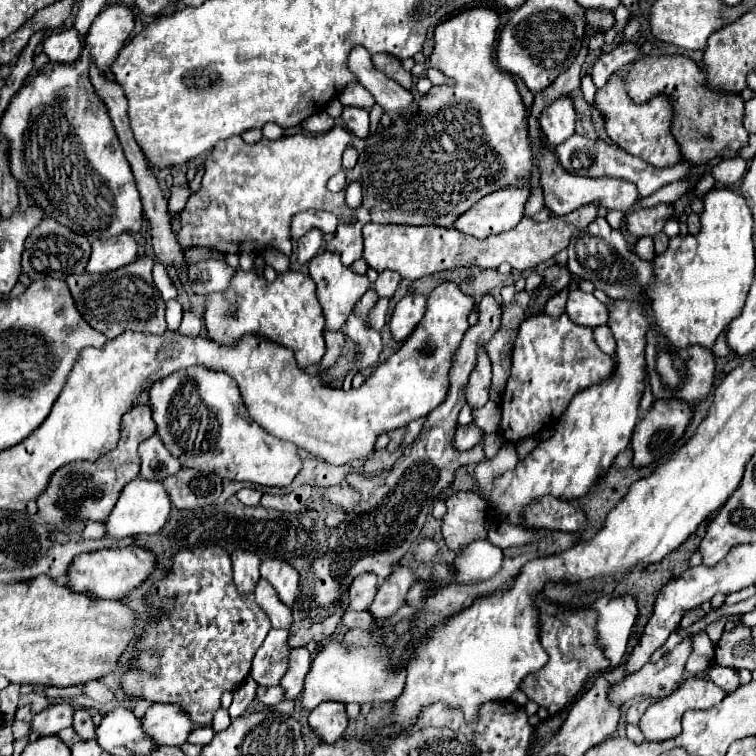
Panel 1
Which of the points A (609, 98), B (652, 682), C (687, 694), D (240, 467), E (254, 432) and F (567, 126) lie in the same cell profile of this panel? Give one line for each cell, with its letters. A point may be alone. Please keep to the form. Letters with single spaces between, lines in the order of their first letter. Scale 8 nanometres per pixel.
A
B
C
D E
F

